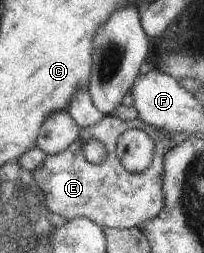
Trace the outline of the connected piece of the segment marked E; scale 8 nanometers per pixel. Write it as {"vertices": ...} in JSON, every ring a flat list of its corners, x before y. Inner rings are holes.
{"vertices":[[104,115,97,124,89,128,81,128,79,136,63,150,54,155,47,155,43,166,33,170,33,178,45,194,45,206,49,212,55,212,65,219,89,218,99,226,117,227,121,229,135,228,151,218,155,218,165,206,163,192,163,160,169,152,171,136,159,134,158,128,149,126,138,120,123,121,113,115],[131,127,147,132,155,142,155,154,147,170,129,172,119,160,116,153,117,138,124,130],[87,140,97,140,107,150,107,156,101,164,91,164,83,156,83,144]]}

